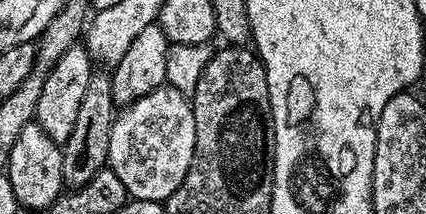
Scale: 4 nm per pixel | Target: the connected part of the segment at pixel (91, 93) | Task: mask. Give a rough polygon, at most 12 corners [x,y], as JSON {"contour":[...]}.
{"contour":[[93,71],[62,145],[65,189],[105,168],[118,115],[111,75]]}

